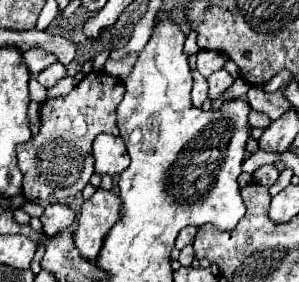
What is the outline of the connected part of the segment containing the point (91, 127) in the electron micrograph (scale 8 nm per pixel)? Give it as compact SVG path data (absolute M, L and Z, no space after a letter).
M89 72L69 94L49 98L41 104L41 130L31 142L17 150L23 172L23 196L29 202L57 202L79 194L93 176L91 144L99 134L119 136L115 110L125 94L121 80L107 72Z

